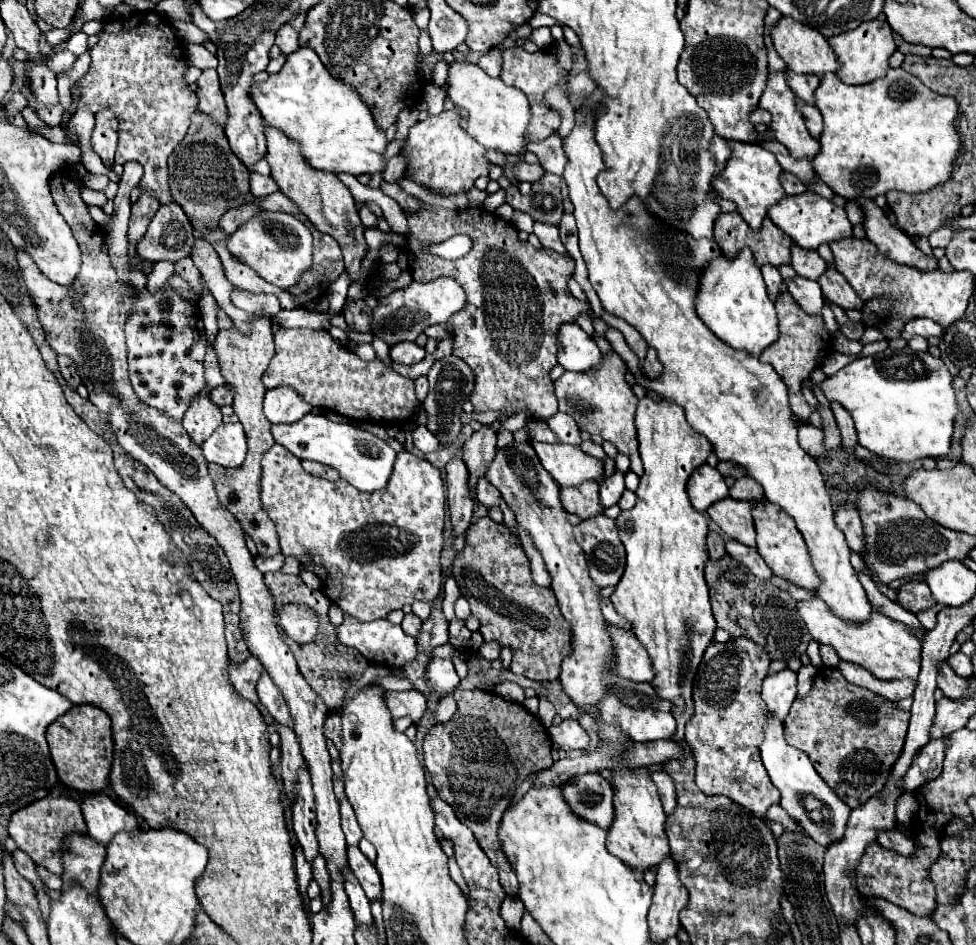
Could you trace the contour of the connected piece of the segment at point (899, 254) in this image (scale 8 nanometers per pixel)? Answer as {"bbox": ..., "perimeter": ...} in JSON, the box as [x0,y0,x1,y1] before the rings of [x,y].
{"bbox":[856,198,938,270],"perimeter":[[[858,198],[856,200],[860,204],[860,208],[866,214],[866,222],[864,222],[864,230],[866,230],[866,238],[876,244],[876,248],[888,256],[890,260],[898,262],[898,264],[906,264],[918,270],[936,270],[938,268],[938,258],[936,256],[926,256],[922,254],[910,240],[910,236],[906,236],[902,230],[894,228],[888,218],[884,216],[884,212],[868,198]]]}

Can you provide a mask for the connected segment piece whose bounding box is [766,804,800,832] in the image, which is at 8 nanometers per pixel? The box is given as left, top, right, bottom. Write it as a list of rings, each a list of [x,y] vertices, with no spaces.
[[[774,804],[770,810],[768,810],[768,820],[774,820],[774,822],[780,822],[784,828],[788,828],[788,830],[794,830],[794,832],[798,832],[800,828],[798,828],[798,824],[784,812],[784,808],[780,808],[780,804]]]

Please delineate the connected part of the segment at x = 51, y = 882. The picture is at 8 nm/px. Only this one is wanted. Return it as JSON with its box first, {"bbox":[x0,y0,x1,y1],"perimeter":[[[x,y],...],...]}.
{"bbox":[38,868,62,890],"perimeter":[[[38,868],[38,874],[40,874],[42,882],[44,882],[50,890],[60,890],[60,888],[62,888],[62,880],[60,880],[60,876],[50,874],[46,868]]]}

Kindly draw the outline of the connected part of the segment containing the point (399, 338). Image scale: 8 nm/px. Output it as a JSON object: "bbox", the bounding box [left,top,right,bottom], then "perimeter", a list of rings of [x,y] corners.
{"bbox":[370,278,466,346],"perimeter":[[[438,278],[426,284],[412,282],[406,288],[394,290],[392,294],[378,298],[378,306],[372,310],[370,332],[382,338],[388,346],[400,342],[414,342],[426,326],[448,322],[448,318],[456,314],[464,304],[466,304],[466,294],[452,278]]]}

